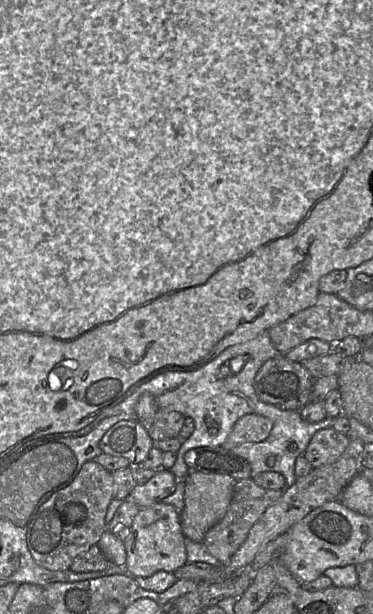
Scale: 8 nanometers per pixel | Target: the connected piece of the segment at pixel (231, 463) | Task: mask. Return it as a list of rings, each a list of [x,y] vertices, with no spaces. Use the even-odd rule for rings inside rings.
[[[201,446],[188,450],[184,455],[189,468],[189,474],[193,470],[205,473],[220,473],[233,477],[236,480],[251,478],[251,467],[247,459],[236,454],[232,449],[223,446]]]

